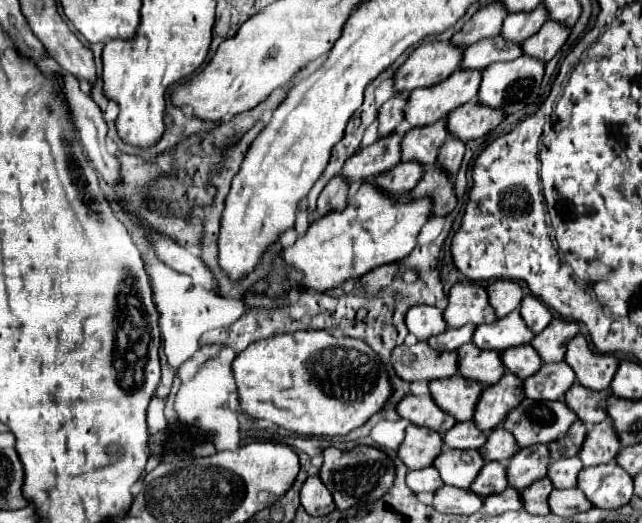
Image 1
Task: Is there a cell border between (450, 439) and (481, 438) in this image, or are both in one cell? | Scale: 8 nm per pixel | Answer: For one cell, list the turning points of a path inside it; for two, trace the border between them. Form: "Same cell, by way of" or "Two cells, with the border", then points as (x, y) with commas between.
Same cell, by way of (476, 442)

